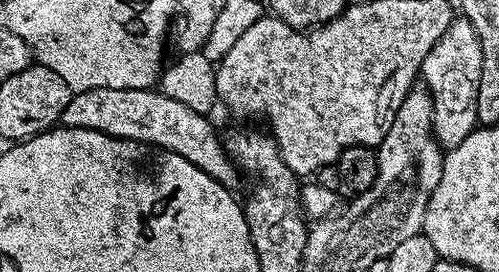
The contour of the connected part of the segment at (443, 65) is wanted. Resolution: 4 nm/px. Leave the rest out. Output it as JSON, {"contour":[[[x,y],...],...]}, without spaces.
{"contour":[[[464,16],[454,17],[453,23],[437,41],[435,48],[427,52],[427,60],[423,60],[420,73],[424,86],[428,88],[430,96],[433,97],[433,134],[437,138],[437,143],[446,151],[454,150],[456,146],[463,144],[463,140],[467,140],[467,136],[471,136],[471,132],[478,129],[477,85],[482,68],[483,48],[479,44],[479,36],[475,28]]]}

